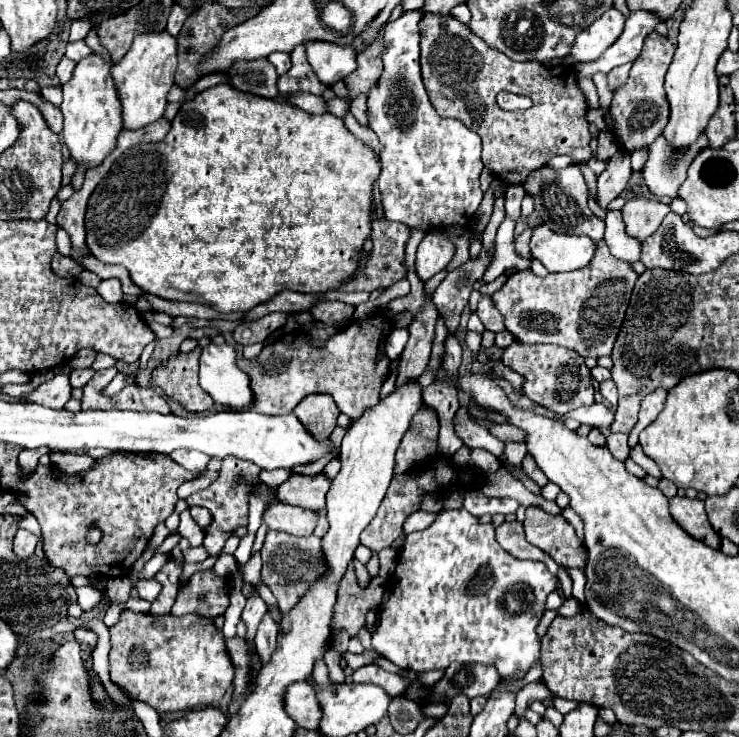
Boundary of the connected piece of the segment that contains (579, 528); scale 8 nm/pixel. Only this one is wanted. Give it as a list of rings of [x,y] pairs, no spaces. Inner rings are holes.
[[[567,506],[566,508],[562,509],[561,515],[572,526],[574,526],[574,529],[576,531],[577,536],[581,539],[581,541],[584,542],[584,527],[583,527],[583,521],[579,517],[579,515],[577,515],[577,513],[575,513],[575,511],[573,511],[573,509],[571,509],[570,506]]]

